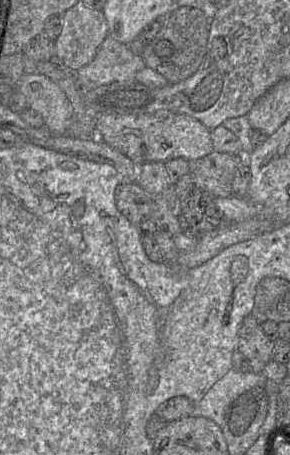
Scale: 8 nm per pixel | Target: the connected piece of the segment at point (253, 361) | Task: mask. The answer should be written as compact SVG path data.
M252 315L246 316L238 329L236 349L247 359L250 370L262 373L272 361L274 343L265 335L261 323Z

